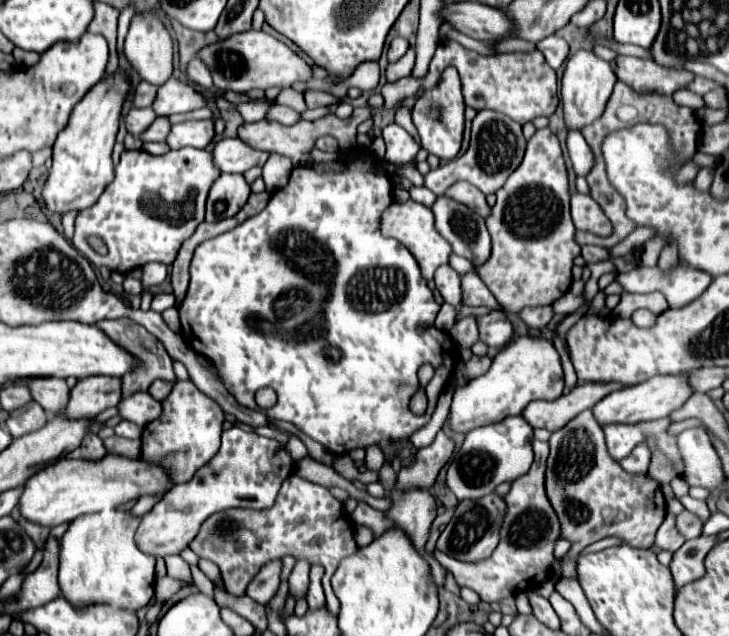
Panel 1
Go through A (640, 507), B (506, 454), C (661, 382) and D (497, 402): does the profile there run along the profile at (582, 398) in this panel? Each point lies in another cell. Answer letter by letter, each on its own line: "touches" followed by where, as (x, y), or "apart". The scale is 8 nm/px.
A: touches (570, 419)
B: touches (526, 421)
C: touches (609, 393)
D: touches (541, 399)

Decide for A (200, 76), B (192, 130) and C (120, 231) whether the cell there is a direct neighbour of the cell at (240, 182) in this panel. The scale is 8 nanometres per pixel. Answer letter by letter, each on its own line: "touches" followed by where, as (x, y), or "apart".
A: apart
B: apart
C: touches (207, 196)

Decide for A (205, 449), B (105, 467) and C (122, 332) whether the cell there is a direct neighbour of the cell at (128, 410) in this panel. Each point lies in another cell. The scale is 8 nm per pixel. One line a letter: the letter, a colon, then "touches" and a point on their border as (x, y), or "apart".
A: touches (156, 417)
B: apart
C: touches (133, 393)

